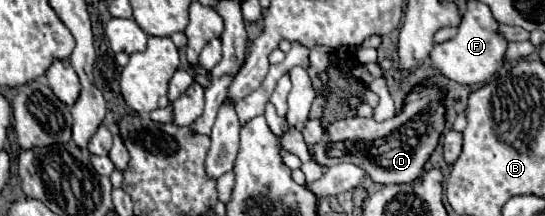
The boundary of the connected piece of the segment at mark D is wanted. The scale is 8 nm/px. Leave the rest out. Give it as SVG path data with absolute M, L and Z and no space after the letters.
M417 87L407 99L401 113L395 119L377 123L365 117L349 117L333 121L323 139L313 145L311 153L317 165L331 167L341 161L355 163L367 171L367 175L381 185L413 183L423 175L423 163L437 147L443 131L445 107L441 103L441 91L429 87Z

